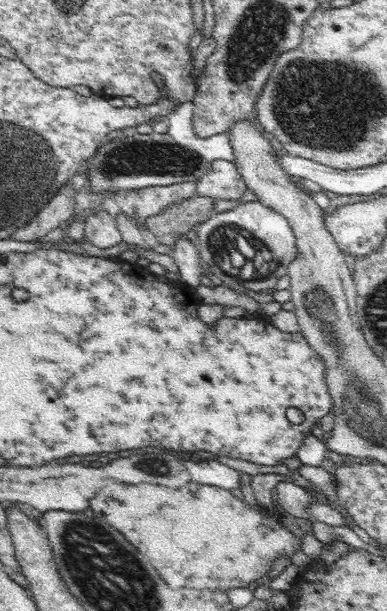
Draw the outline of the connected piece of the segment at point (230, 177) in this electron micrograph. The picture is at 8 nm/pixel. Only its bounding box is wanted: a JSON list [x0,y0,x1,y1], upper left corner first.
[198,160,251,204]

